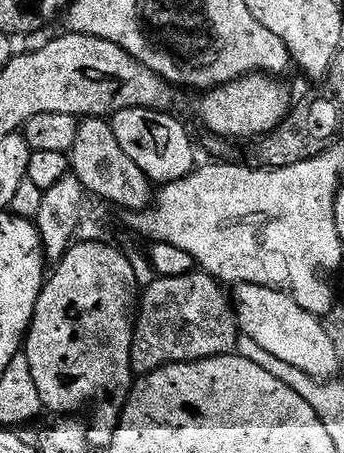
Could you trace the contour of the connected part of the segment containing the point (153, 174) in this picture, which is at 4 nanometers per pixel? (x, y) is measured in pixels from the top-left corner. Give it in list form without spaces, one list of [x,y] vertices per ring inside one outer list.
[[[132,107],[131,109],[123,109],[118,115],[112,116],[111,119],[115,141],[119,141],[119,149],[123,149],[123,153],[127,153],[127,157],[131,157],[131,161],[135,161],[135,165],[139,165],[139,169],[143,169],[143,173],[154,185],[174,183],[183,177],[187,177],[195,170],[193,143],[189,140],[184,125],[179,120],[172,119],[171,116],[172,114],[152,111],[146,107]]]

